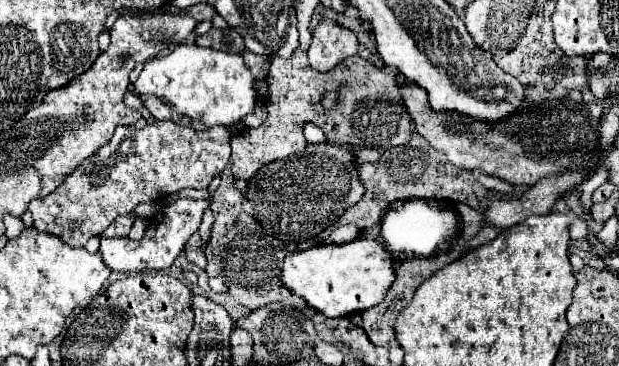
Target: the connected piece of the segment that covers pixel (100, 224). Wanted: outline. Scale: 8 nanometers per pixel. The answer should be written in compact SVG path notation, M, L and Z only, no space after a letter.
M154 121L144 129L120 127L114 137L100 147L80 169L76 169L58 189L54 189L44 199L34 199L30 203L30 213L34 217L34 227L44 233L60 237L70 247L84 247L90 237L100 235L116 217L128 215L142 201L158 201L180 189L206 189L214 175L222 173L230 161L230 131L226 127L210 127L208 131L196 131L192 127L178 125L174 121Z

